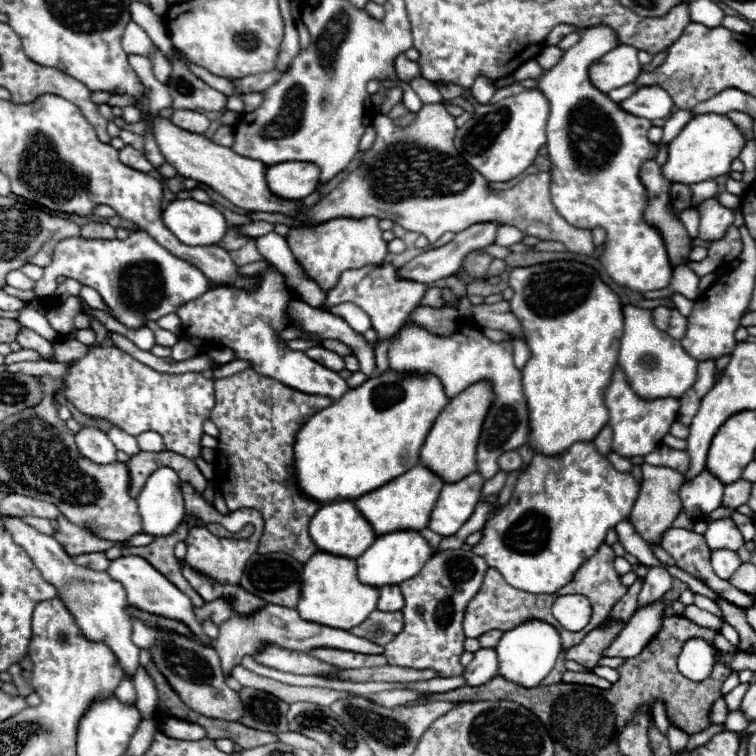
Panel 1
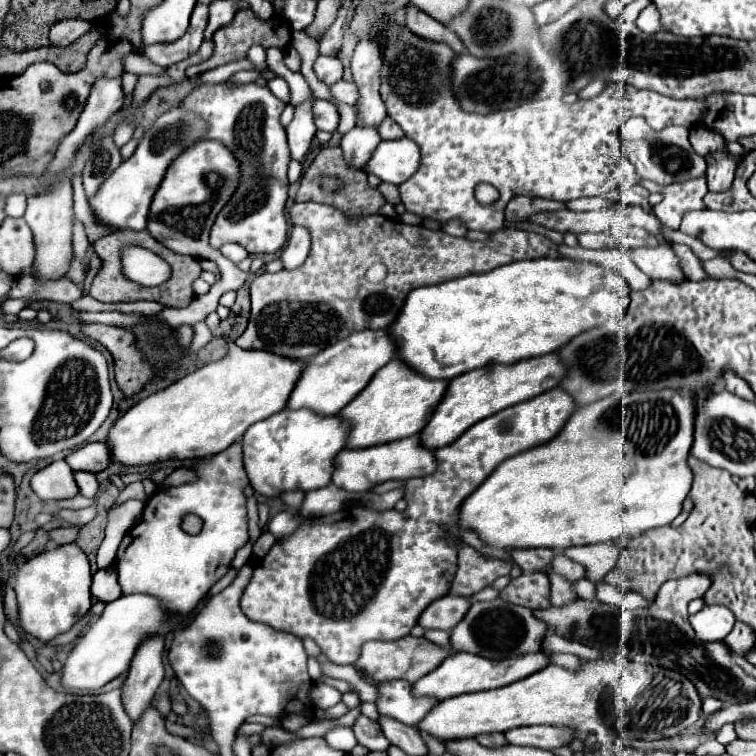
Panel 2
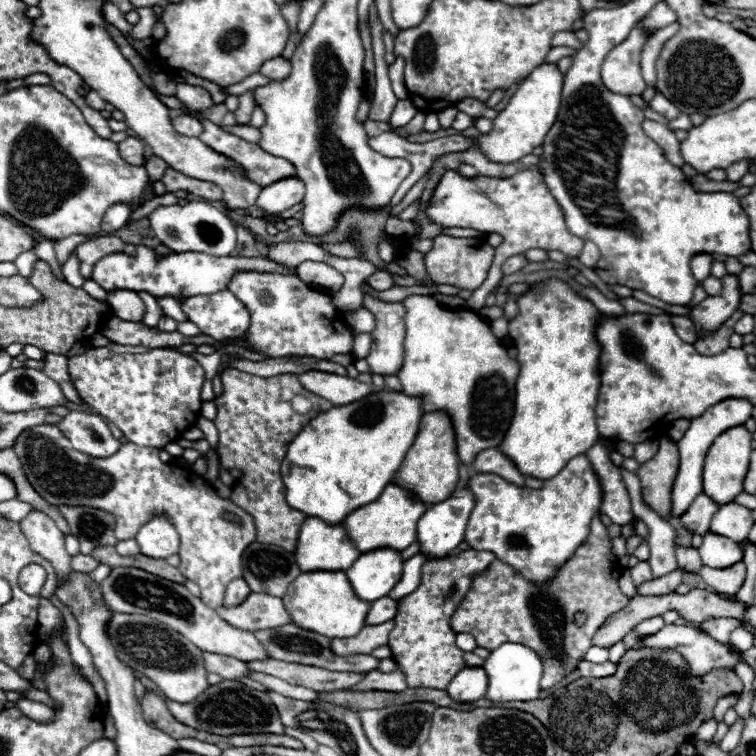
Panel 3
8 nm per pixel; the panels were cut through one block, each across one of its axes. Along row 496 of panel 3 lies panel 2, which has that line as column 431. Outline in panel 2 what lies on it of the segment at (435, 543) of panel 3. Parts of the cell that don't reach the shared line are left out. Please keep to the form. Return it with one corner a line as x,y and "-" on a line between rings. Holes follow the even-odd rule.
408,436
404,440
394,440
382,446
342,450
334,464
332,484
348,492
368,492
372,486
386,480
410,480
416,476
428,476
434,472
434,466
434,452
422,444
420,436

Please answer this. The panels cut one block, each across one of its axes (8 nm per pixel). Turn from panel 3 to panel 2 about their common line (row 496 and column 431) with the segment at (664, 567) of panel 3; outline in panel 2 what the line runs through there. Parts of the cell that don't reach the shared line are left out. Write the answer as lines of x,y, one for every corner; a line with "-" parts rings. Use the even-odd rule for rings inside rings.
426,630
424,638
428,638
434,644
438,644
440,648
450,648
450,644
448,644
448,632
444,632
444,630

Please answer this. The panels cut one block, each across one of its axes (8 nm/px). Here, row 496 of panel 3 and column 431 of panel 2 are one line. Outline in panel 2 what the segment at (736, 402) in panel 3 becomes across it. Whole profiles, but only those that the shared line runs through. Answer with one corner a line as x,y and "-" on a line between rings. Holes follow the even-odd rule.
544,650
524,654
524,656
512,656
508,660
484,660
482,656
472,656
464,652
452,652
436,670
426,674
414,684
414,694
416,696
434,696
438,700
454,698
460,694
470,694
470,692
482,692
482,690
492,690
492,688
502,688
512,682
518,682
550,664
550,658

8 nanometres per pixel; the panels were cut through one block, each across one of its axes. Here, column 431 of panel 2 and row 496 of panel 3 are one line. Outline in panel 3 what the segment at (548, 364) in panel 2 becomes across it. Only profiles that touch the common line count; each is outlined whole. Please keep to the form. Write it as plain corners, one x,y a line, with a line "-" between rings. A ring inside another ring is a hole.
428,412
420,422
420,434
416,434
416,442
412,444
412,450
408,450
404,466
400,466
400,474
396,474
392,482
408,488
422,502
436,504
454,492
460,478
458,466
460,458
456,452
456,436
450,416
446,412

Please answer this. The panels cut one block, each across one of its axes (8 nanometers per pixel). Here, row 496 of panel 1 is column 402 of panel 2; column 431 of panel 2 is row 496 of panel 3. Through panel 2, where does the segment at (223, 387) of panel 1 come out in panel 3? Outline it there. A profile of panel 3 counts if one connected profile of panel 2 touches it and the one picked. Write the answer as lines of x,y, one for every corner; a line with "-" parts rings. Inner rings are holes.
226,368
220,374
220,379
224,390
222,394
214,400
216,404
216,428
220,434
220,442
218,442
218,458
222,468
236,468
242,476
238,478
230,500
236,502
236,506
248,510
248,514
252,514
254,522
256,522
256,538
262,544
274,544
284,548
286,552
294,552
296,550
296,542
298,542
298,532
302,522
306,520
306,514
300,510
292,510
284,498
284,482
280,476
280,464
286,456
286,446
298,436
298,432
320,412
326,412
332,408
332,404
320,396
314,396
312,392
304,390
298,382
296,374
278,374
272,378
260,378
260,376
252,376
252,374
241,372
236,369

